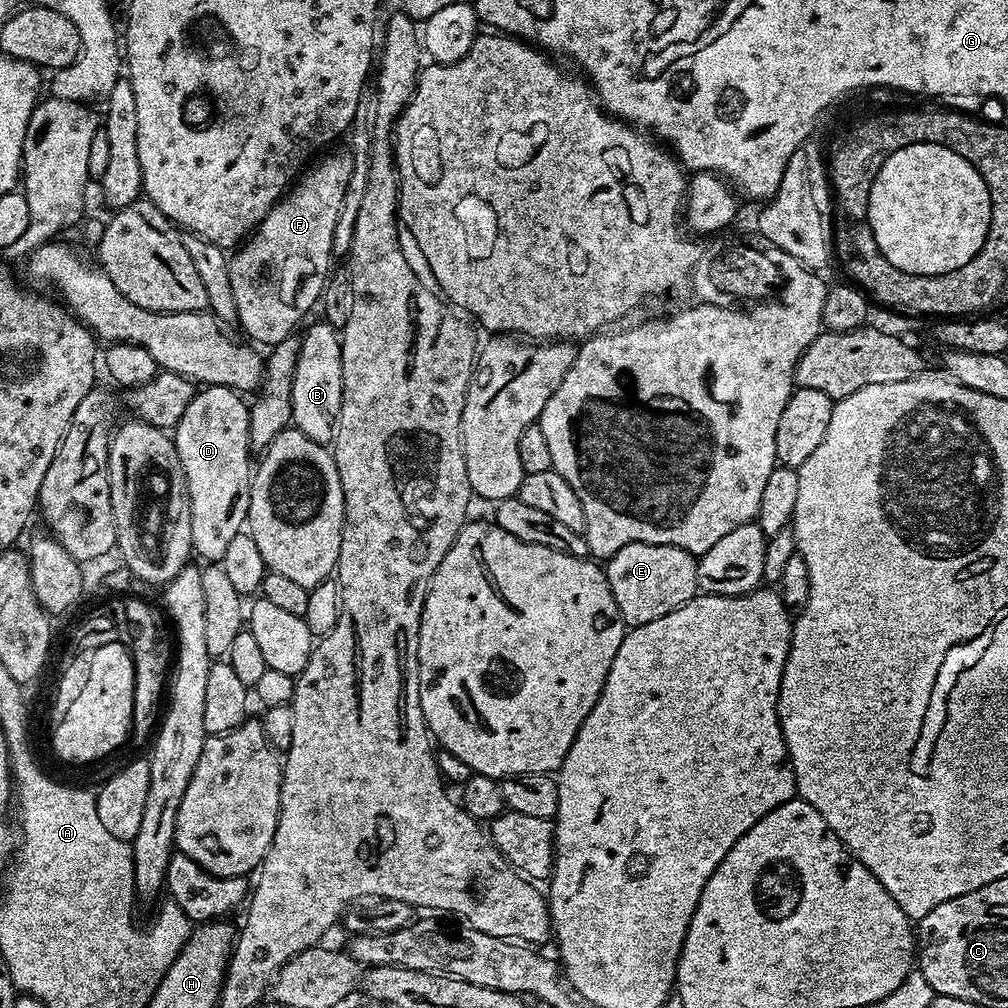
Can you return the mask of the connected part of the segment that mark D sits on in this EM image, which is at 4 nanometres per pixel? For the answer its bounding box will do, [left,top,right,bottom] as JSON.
[174,384,254,562]

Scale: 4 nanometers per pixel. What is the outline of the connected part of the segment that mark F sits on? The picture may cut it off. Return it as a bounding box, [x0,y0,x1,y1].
[228,150,354,346]

